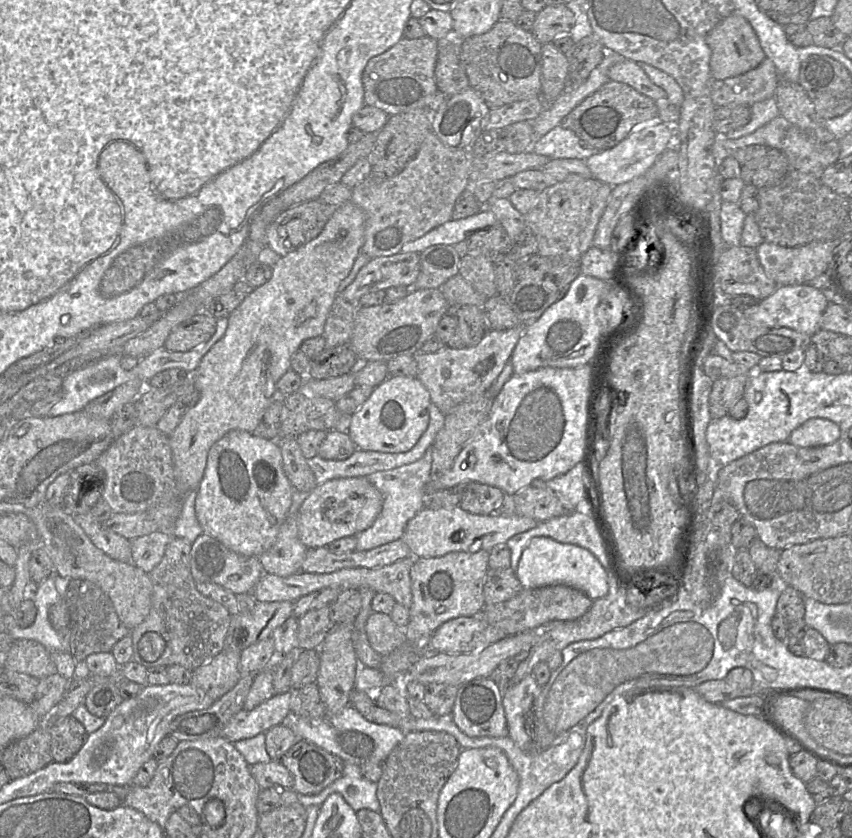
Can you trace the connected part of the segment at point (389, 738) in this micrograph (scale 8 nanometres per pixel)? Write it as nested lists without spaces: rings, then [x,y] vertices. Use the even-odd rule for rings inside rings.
[[[348,705],[336,715],[325,715],[321,719],[309,719],[288,715],[288,725],[298,738],[313,743],[338,756],[344,763],[360,767],[366,764],[383,764],[390,752],[404,738],[405,733],[395,727],[380,725],[366,720],[353,706]]]

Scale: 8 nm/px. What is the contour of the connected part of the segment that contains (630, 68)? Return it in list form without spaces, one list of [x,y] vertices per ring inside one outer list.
[[[625,59],[613,65],[608,72],[611,81],[627,84],[639,93],[656,101],[666,97],[665,91],[655,85],[632,60]]]

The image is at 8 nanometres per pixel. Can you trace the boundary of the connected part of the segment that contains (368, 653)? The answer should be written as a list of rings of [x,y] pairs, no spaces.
[[[370,588],[359,589],[362,597],[362,606],[353,626],[352,642],[360,665],[379,669],[382,656],[371,646],[366,632],[366,623],[373,612],[371,603],[376,592]]]

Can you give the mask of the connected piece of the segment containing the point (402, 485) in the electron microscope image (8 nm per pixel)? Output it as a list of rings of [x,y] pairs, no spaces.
[[[429,447],[417,461],[401,467],[375,472],[366,479],[378,488],[384,497],[383,508],[375,522],[368,529],[356,534],[356,551],[367,551],[401,539],[408,522],[425,508],[425,496],[432,479],[432,449]]]

